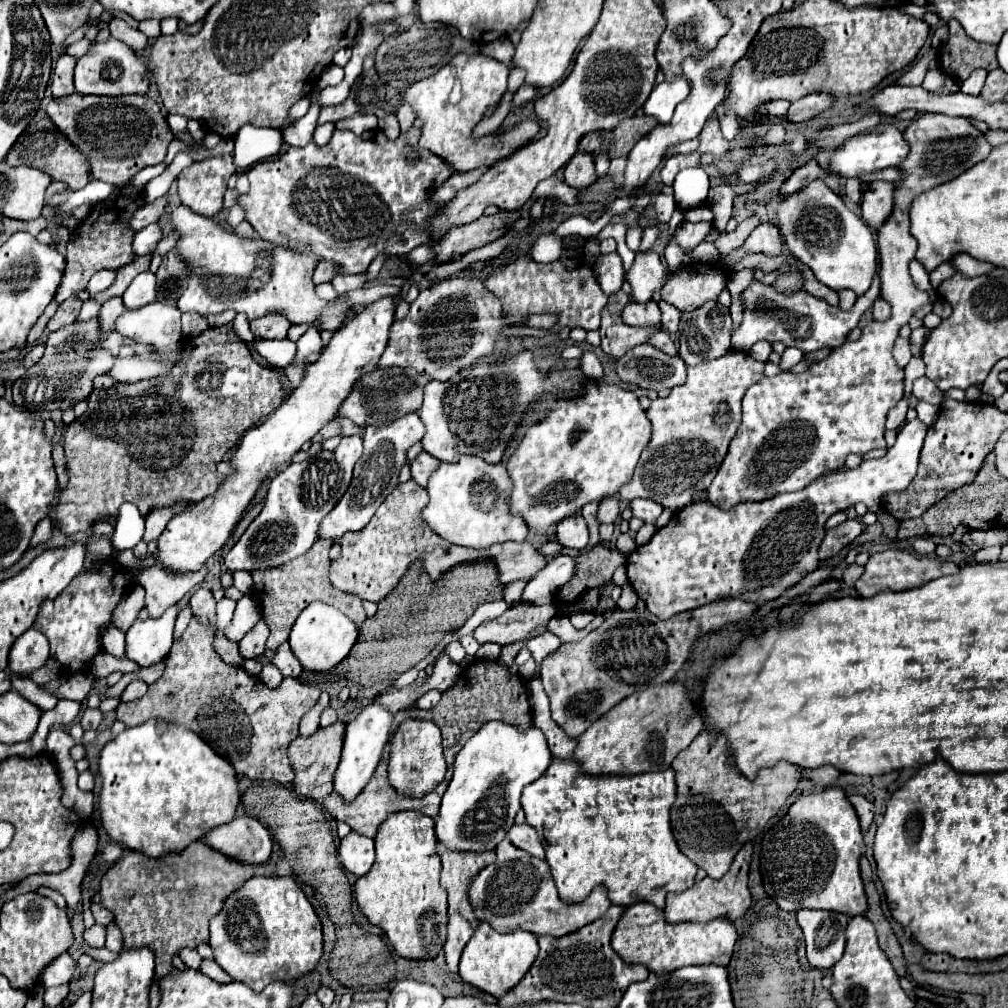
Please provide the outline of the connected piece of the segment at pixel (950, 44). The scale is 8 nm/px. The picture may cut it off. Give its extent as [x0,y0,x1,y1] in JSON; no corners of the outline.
[939,21,999,81]

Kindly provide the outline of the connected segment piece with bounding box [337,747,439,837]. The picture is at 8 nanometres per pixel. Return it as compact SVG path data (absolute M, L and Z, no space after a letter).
M387 747L383 751L383 757L381 757L383 763L379 763L379 773L375 773L371 777L371 785L365 785L365 789L357 795L357 799L349 805L345 805L345 809L337 809L337 821L343 821L347 823L353 831L365 835L365 837L375 837L377 831L379 831L379 825L391 815L391 813L397 813L397 811L421 811L423 815L429 815L429 817L435 817L437 811L439 811L439 805L429 805L429 801L425 799L409 799L405 801L407 805L399 805L399 799L395 799L395 791L389 787L389 781L387 781Z

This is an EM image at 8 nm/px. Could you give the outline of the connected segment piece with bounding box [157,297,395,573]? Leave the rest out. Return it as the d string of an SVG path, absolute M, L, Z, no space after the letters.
M385 297L377 303L367 305L361 313L353 317L353 321L343 323L335 331L319 359L307 365L307 375L303 383L291 391L287 401L275 413L271 413L263 421L263 425L253 427L245 433L239 449L231 459L235 473L225 477L215 495L205 497L203 501L177 513L167 523L165 531L157 539L157 563L161 563L163 569L169 569L171 573L199 571L201 565L205 565L207 559L223 547L231 529L241 519L241 513L251 503L257 487L267 477L271 477L269 473L275 473L281 463L289 461L305 441L311 441L311 437L321 427L333 421L353 385L377 367L377 361L385 351L385 343L389 339L393 315L395 303L391 301L391 297Z

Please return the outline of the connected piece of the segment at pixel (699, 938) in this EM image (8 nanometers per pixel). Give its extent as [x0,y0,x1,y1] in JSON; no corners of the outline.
[611,903,737,975]

